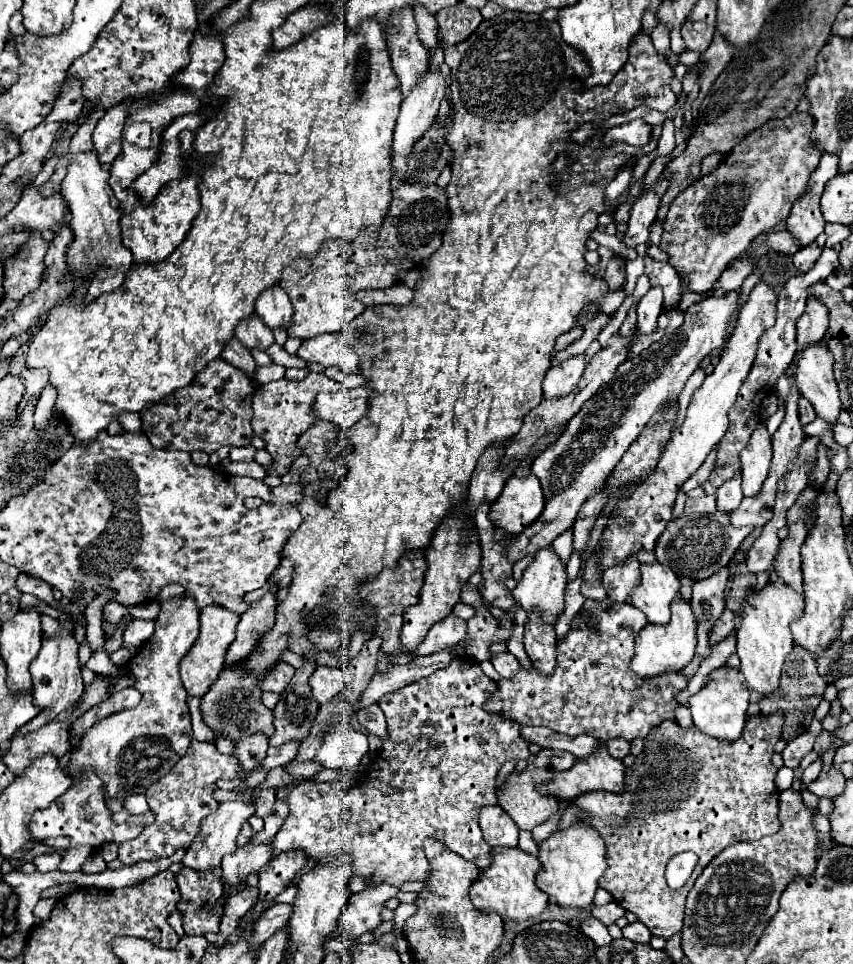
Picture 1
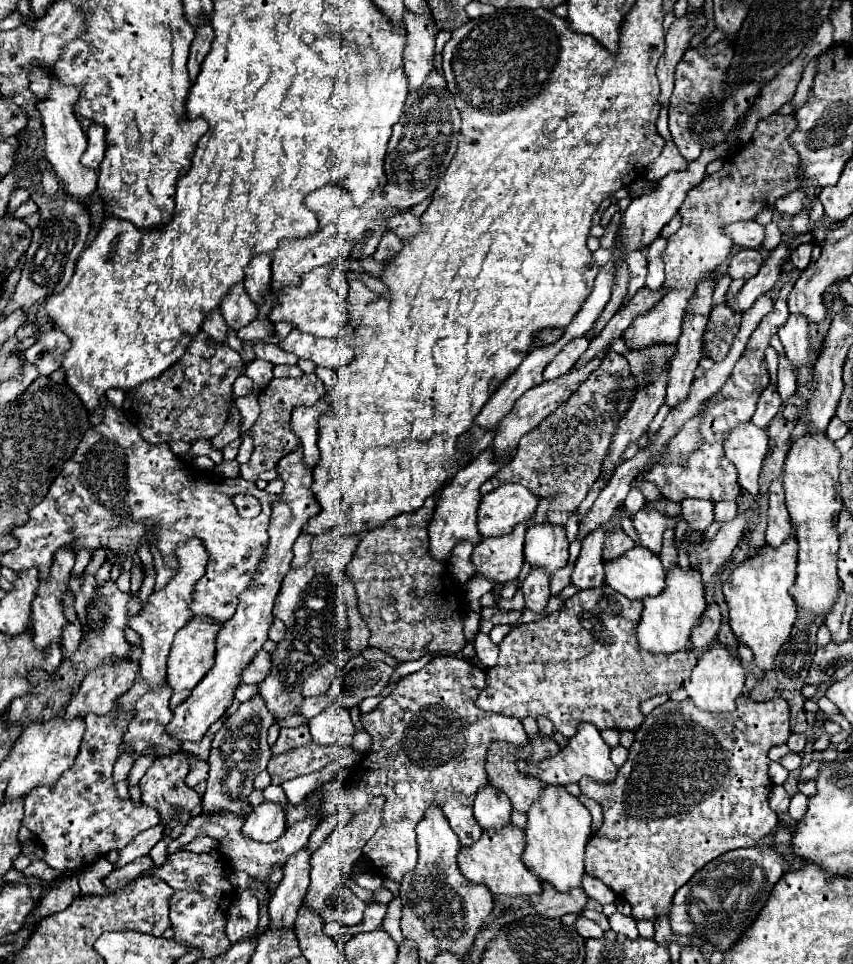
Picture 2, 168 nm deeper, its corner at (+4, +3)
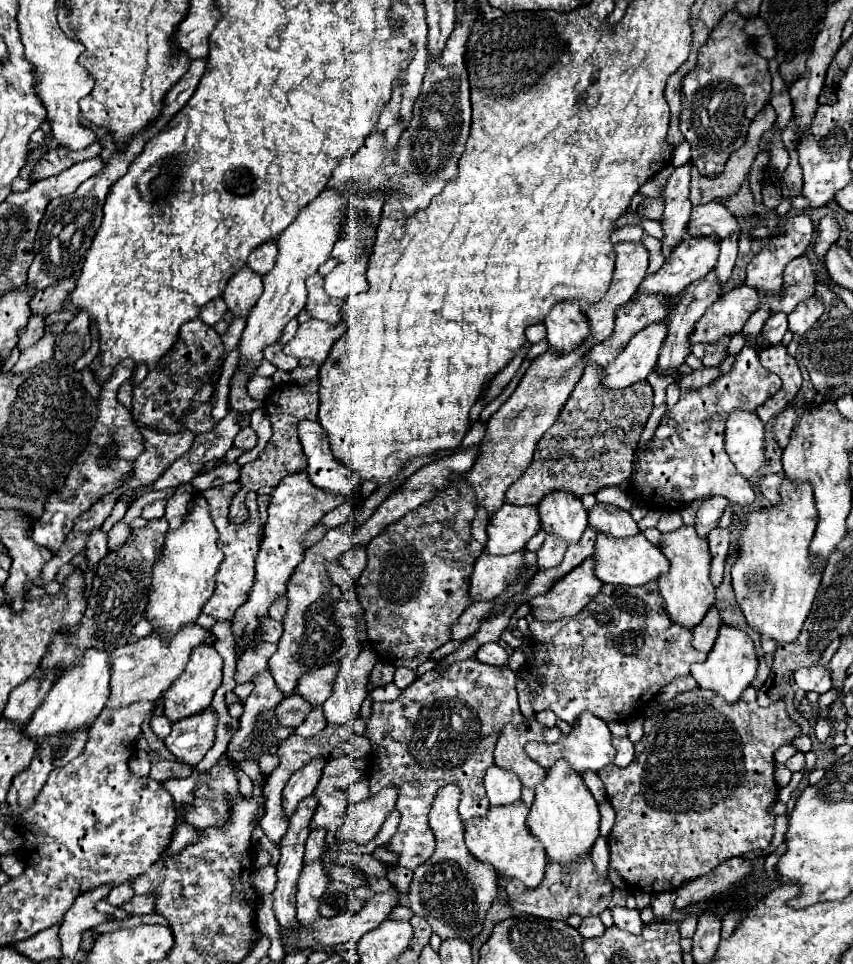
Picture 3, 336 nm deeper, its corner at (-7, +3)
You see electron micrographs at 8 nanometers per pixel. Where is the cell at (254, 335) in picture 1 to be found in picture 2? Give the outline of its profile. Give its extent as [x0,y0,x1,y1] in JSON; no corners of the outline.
[219,284,257,330]

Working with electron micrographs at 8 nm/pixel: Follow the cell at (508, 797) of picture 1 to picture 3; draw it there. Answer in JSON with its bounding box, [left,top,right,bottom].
[494,720,562,788]

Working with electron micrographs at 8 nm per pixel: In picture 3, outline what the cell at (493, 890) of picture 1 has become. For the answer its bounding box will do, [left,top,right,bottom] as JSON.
[464,802,546,888]

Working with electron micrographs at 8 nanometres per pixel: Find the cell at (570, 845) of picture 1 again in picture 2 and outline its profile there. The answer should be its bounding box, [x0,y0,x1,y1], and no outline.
[521,786,591,892]

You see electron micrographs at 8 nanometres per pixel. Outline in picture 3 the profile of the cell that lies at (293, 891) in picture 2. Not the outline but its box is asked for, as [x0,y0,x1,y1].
[304,830,326,862]

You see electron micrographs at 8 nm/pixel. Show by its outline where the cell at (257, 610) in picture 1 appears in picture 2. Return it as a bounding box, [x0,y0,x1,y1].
[165,448,321,742]

